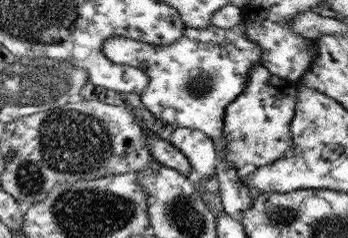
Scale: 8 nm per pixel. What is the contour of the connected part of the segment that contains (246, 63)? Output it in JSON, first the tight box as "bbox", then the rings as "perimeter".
{"bbox":[103,20,261,222],"perimeter":[[[243,20],[234,28],[218,28],[210,25],[208,28],[185,27],[184,34],[170,46],[152,46],[125,36],[113,36],[103,44],[105,55],[115,63],[125,64],[132,68],[142,69],[150,77],[148,86],[141,92],[141,101],[151,114],[175,127],[191,128],[201,131],[210,137],[215,144],[218,158],[218,186],[224,213],[241,222],[242,213],[252,207],[253,191],[242,182],[238,169],[224,159],[226,143],[224,143],[223,118],[227,104],[242,94],[246,86],[249,70],[261,64],[261,48],[247,38]]]}

